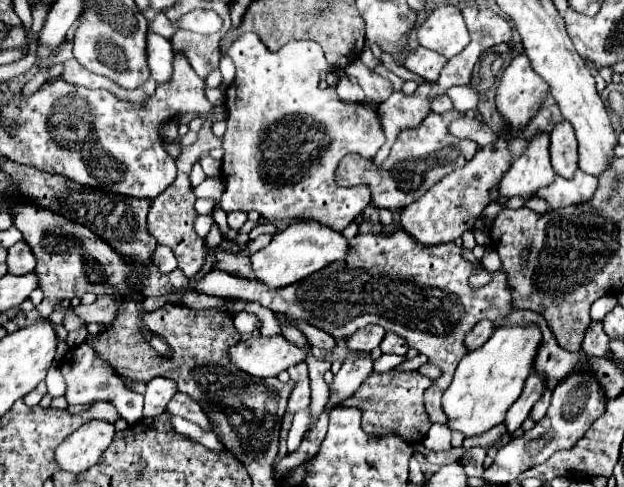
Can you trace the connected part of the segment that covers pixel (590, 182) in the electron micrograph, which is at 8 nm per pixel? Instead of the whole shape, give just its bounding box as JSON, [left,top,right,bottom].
[537,170,597,208]

